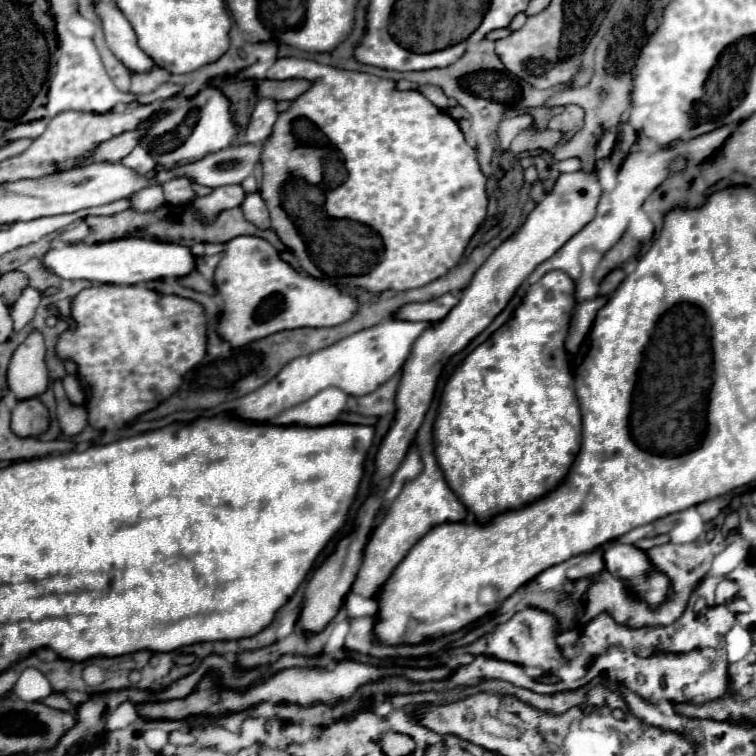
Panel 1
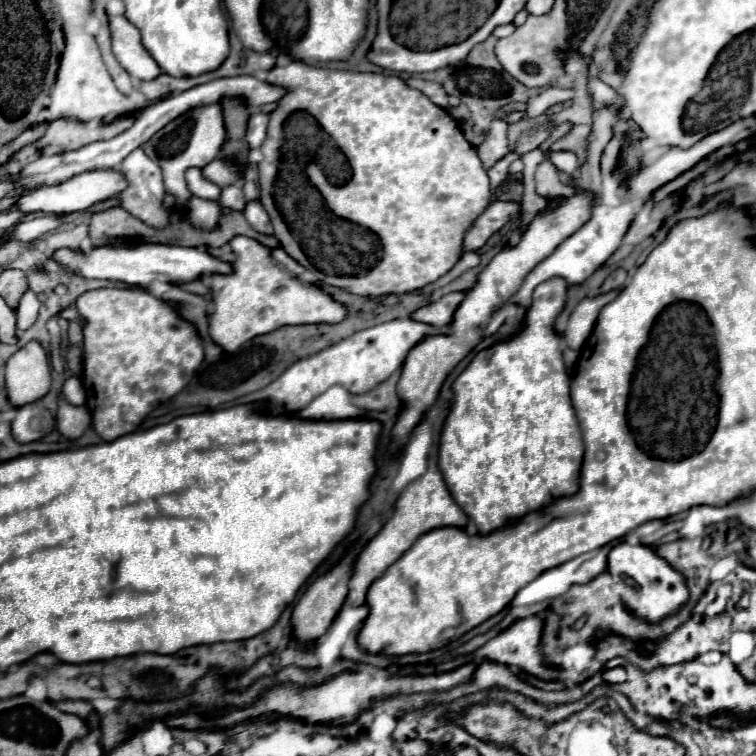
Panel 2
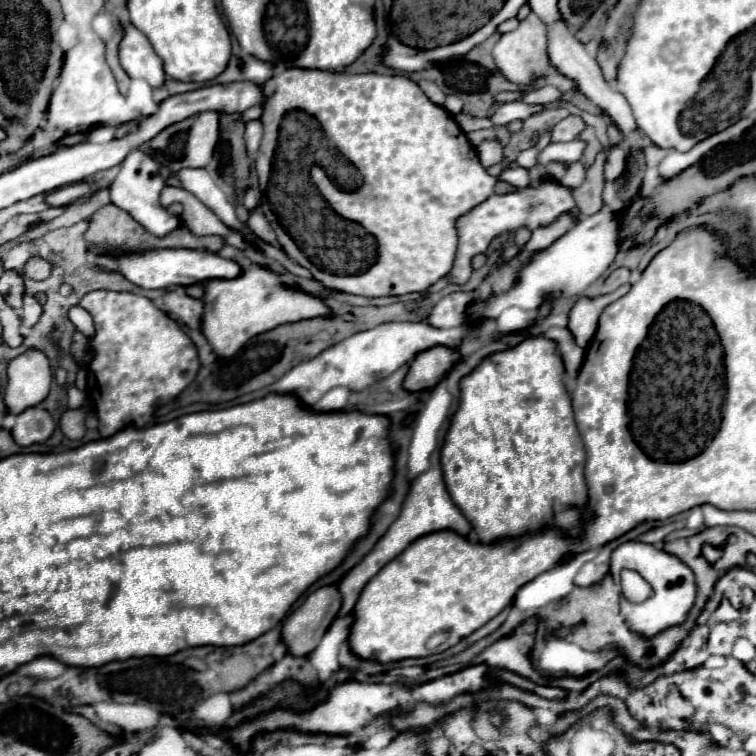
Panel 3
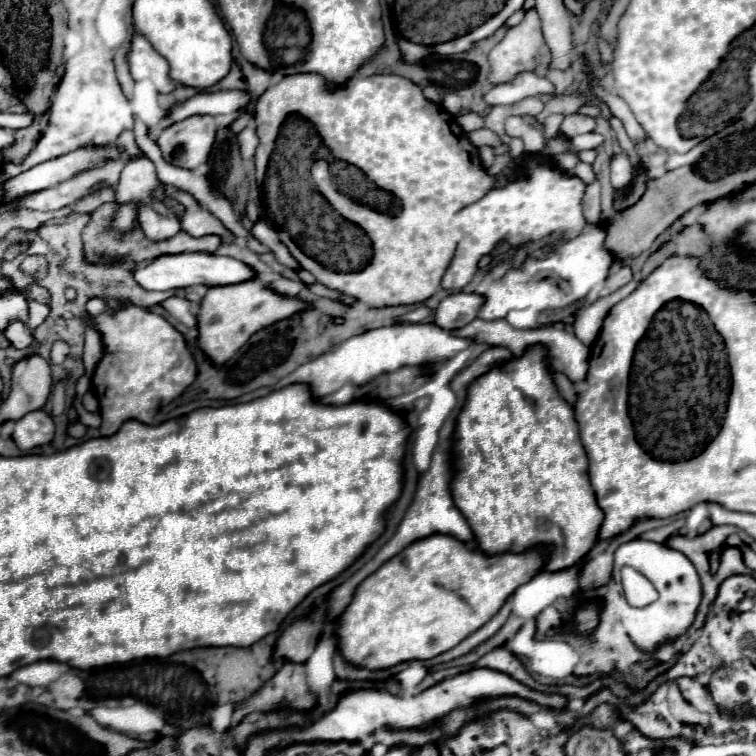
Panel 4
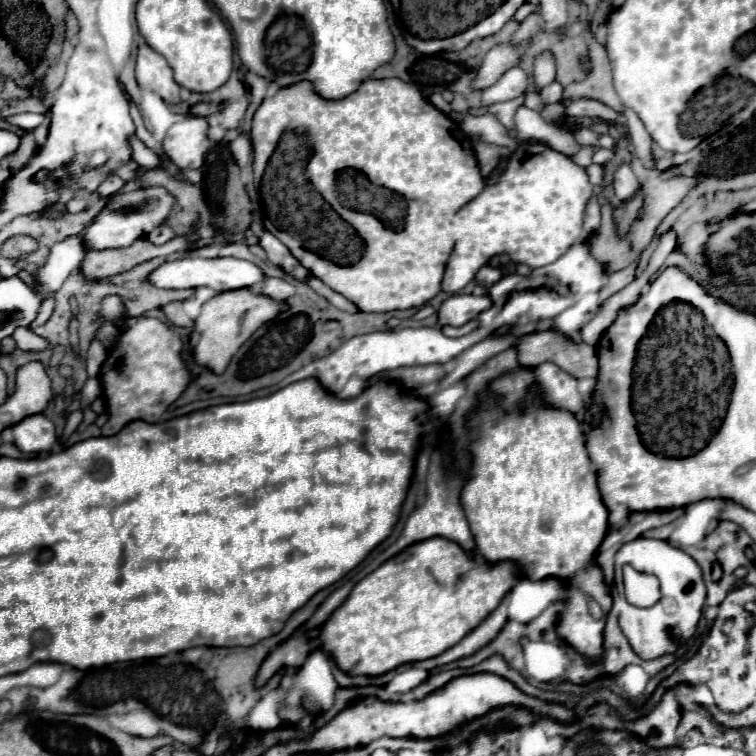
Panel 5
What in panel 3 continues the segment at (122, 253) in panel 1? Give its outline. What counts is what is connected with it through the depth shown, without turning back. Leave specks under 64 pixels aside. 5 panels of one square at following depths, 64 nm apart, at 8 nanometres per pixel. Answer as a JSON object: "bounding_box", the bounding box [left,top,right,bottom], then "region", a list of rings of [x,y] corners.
{"bounding_box":[114,250,242,290],"region":[[[148,250],[140,254],[114,256],[118,272],[122,272],[130,282],[146,290],[164,290],[166,286],[190,286],[206,280],[232,280],[238,278],[242,268],[234,260],[226,260],[208,250]]]}

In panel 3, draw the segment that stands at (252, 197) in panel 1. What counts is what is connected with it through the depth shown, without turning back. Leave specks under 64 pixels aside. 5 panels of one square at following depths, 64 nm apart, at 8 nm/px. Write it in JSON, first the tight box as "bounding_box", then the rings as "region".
{"bounding_box":[248,208,282,248],"region":[[[256,208],[256,210],[250,214],[248,228],[250,228],[250,230],[252,230],[260,240],[264,240],[264,242],[272,244],[274,248],[282,248],[282,246],[278,244],[278,240],[276,240],[276,234],[274,234],[274,230],[272,230],[270,222],[264,218],[264,214],[262,214],[262,210],[260,210],[260,208]]]}

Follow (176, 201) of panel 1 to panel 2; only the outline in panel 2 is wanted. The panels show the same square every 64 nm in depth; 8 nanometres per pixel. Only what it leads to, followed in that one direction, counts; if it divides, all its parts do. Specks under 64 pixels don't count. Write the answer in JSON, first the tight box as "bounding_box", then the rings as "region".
{"bounding_box":[142,106,226,204],"region":[[[202,106],[200,110],[190,110],[188,114],[184,114],[184,118],[176,118],[176,122],[164,126],[164,130],[160,130],[160,134],[154,134],[142,148],[154,162],[160,164],[166,192],[174,194],[178,198],[178,204],[186,204],[188,198],[192,196],[184,180],[186,168],[210,164],[216,158],[220,146],[224,144],[224,138],[226,138],[226,130],[224,130],[222,108]]]}

